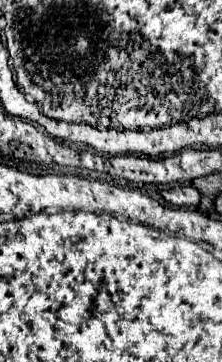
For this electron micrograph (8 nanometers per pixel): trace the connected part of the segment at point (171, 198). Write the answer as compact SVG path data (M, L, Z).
M180 185L174 189L160 191L164 201L176 205L176 207L196 207L200 203L200 193L190 185Z

